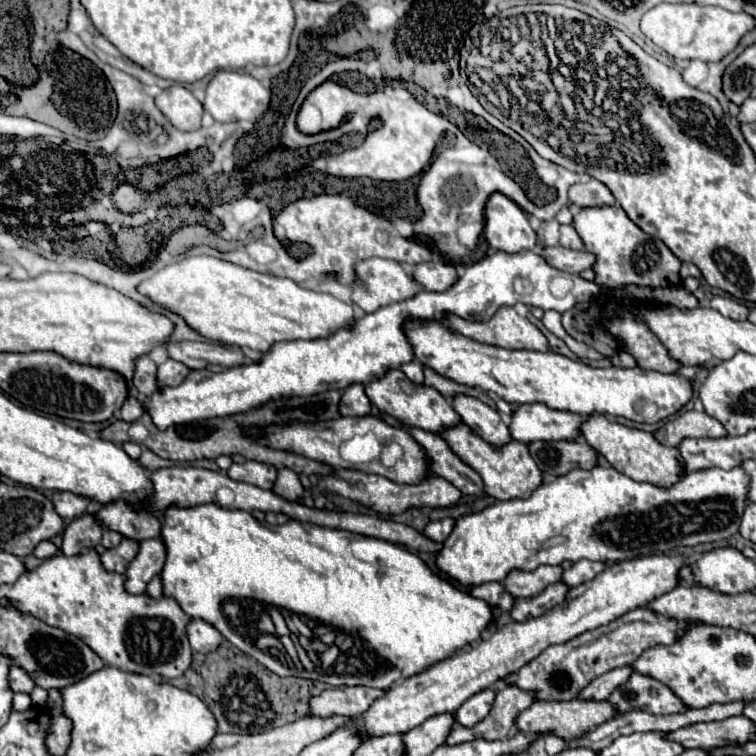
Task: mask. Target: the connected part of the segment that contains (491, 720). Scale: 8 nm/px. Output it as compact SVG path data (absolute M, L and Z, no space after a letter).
M514 684L500 686L490 714L482 722L478 722L474 728L458 728L458 724L454 724L446 742L460 744L466 740L476 740L476 738L486 738L486 740L506 738L514 724L514 716L526 710L534 700L536 700L536 694L530 690L522 690Z

